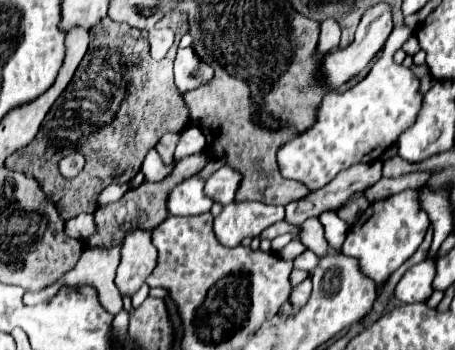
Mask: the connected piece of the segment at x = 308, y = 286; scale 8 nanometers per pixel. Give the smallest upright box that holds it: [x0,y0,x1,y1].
[288,279,312,307]

